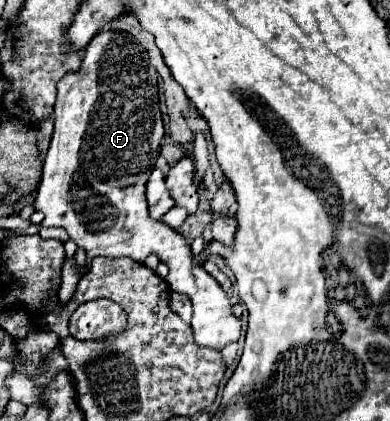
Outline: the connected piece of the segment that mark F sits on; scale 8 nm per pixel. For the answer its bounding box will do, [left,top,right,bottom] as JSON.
[34,31,240,349]

